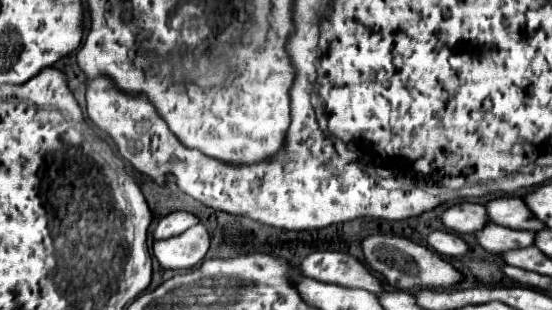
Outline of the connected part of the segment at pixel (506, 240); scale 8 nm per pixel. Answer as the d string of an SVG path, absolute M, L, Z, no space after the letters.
M490 221L480 231L476 231L474 237L476 237L476 243L484 251L490 251L490 253L528 247L534 241L534 233L530 231L516 231L516 229L508 229Z

